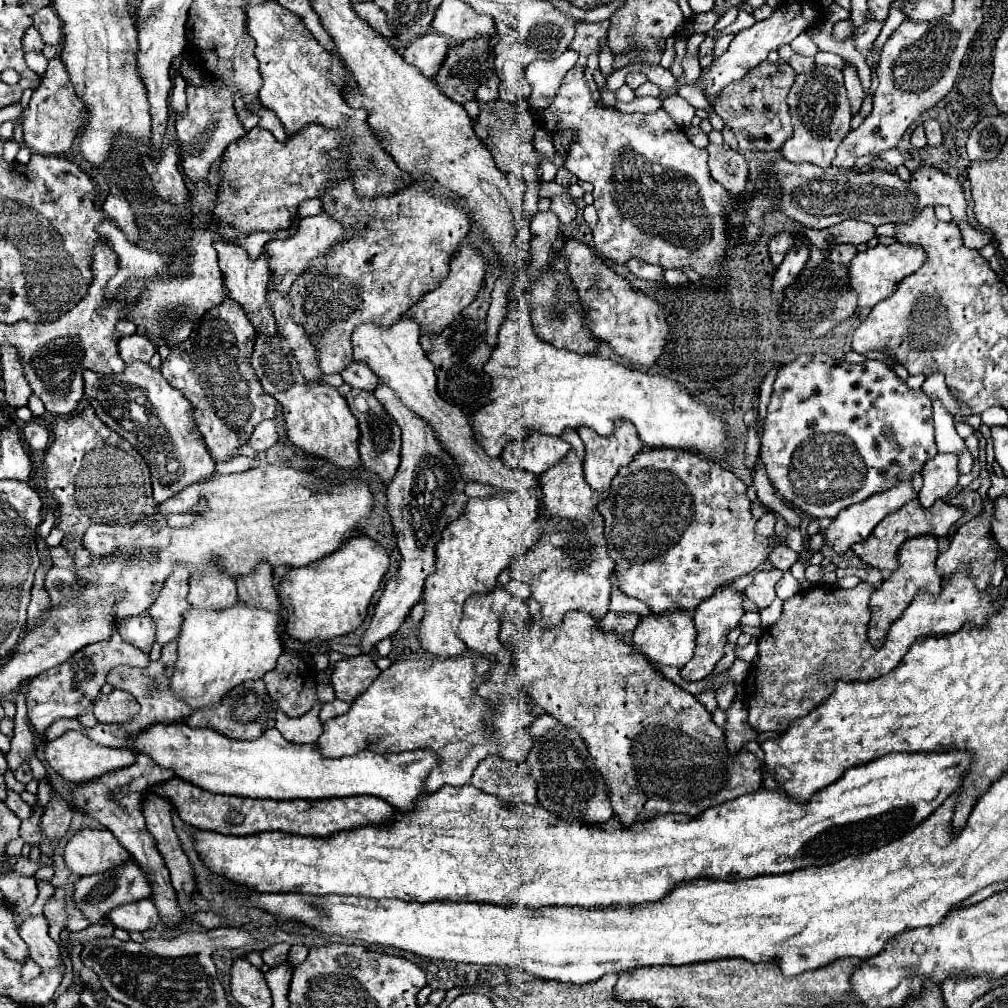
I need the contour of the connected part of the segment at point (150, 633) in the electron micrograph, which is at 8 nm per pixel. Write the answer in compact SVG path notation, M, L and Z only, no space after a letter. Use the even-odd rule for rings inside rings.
M147 612L117 620L117 632L123 640L137 646L141 652L149 652L155 640L155 624Z

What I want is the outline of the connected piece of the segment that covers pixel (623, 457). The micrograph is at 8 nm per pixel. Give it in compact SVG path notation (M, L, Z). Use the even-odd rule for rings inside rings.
M617 424L617 432L607 438L589 432L589 428L581 428L579 436L587 450L583 462L585 482L597 492L609 490L619 468L631 464L643 448L633 424Z

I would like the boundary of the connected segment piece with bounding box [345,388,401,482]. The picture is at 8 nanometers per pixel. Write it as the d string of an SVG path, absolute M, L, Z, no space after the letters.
M351 388L351 392L345 398L347 398L347 404L349 404L351 414L359 422L359 432L361 432L359 456L361 456L363 466L367 470L379 474L379 478L383 482L389 482L393 478L393 472L397 470L397 464L399 464L399 450L401 450L401 430L399 430L399 426L385 412L383 404L373 396L373 392Z

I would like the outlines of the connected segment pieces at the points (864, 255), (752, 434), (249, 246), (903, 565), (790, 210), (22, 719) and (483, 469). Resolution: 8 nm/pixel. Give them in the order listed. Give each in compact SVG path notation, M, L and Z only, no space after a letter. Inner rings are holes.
M895 242L891 246L881 246L877 244L875 248L867 248L865 252L859 252L851 264L849 264L849 274L851 274L851 288L859 296L859 306L873 308L877 302L893 294L893 286L897 286L905 276L913 274L917 268L925 264L925 252L917 244L901 244Z
M753 422L747 432L745 432L745 464L749 466L749 470L753 470L753 464L757 460L759 454L759 436L757 436L757 422Z
M253 232L245 240L241 240L239 244L245 246L245 250L249 252L249 256L257 256L263 250L265 242L269 242L273 238L285 238L285 234L283 232Z
M933 534L927 536L915 536L909 538L901 544L897 558L899 558L899 568L873 592L871 596L871 622L869 622L869 640L873 642L873 646L881 646L885 640L885 634L889 630L889 626L905 612L905 608L913 602L913 596L919 590L927 590L931 594L937 594L941 590L941 574L935 568L935 560L939 556L939 546L937 546L937 538L933 538Z
M787 160L773 162L771 170L777 178L777 186L781 188L781 202L785 202L785 206L779 208L791 220L797 220L799 224L805 224L809 228L829 228L849 218L869 222L873 226L881 226L887 222L901 224L921 214L927 206L947 206L953 214L955 224L961 230L963 242L969 248L983 248L991 242L989 232L975 230L969 226L965 214L967 202L961 184L953 176L933 166L919 166L911 172L911 180L907 182L901 180L897 174L880 169L867 174L857 174L853 170L837 166L829 166L823 170L815 164L793 164Z
M21 682L17 694L15 694L15 704L17 704L17 714L15 714L15 736L11 738L11 750L5 754L7 764L13 772L21 764L29 764L33 770L35 780L45 780L47 772L43 768L43 764L39 762L39 758L35 756L35 736L33 736L33 728L27 720L27 706L25 706L25 694L27 694L29 682Z
M405 314L391 326L359 324L351 334L353 358L367 362L373 368L373 372L387 386L391 386L397 392L397 396L401 398L401 402L407 408L411 408L413 412L417 412L417 416L421 416L423 420L427 420L431 424L431 428L437 432L437 438L441 440L441 444L445 444L445 450L449 450L449 454L455 456L465 478L469 478L473 482L485 482L499 490L521 492L521 490L537 488L537 476L533 476L531 472L521 472L521 468L517 468L517 470L507 468L501 462L501 458L487 456L485 450L475 442L473 428L471 428L467 416L461 412L461 408L447 404L437 394L433 364L423 354L423 348L419 344L419 332L421 332L419 324Z

